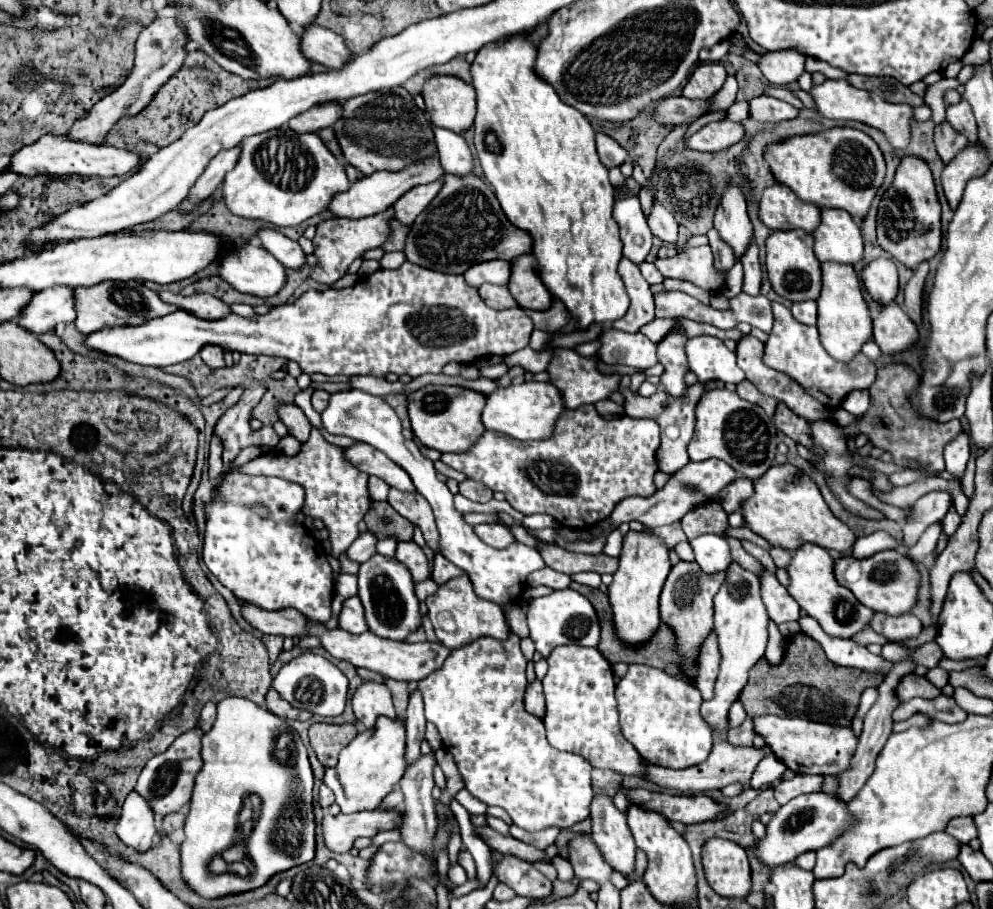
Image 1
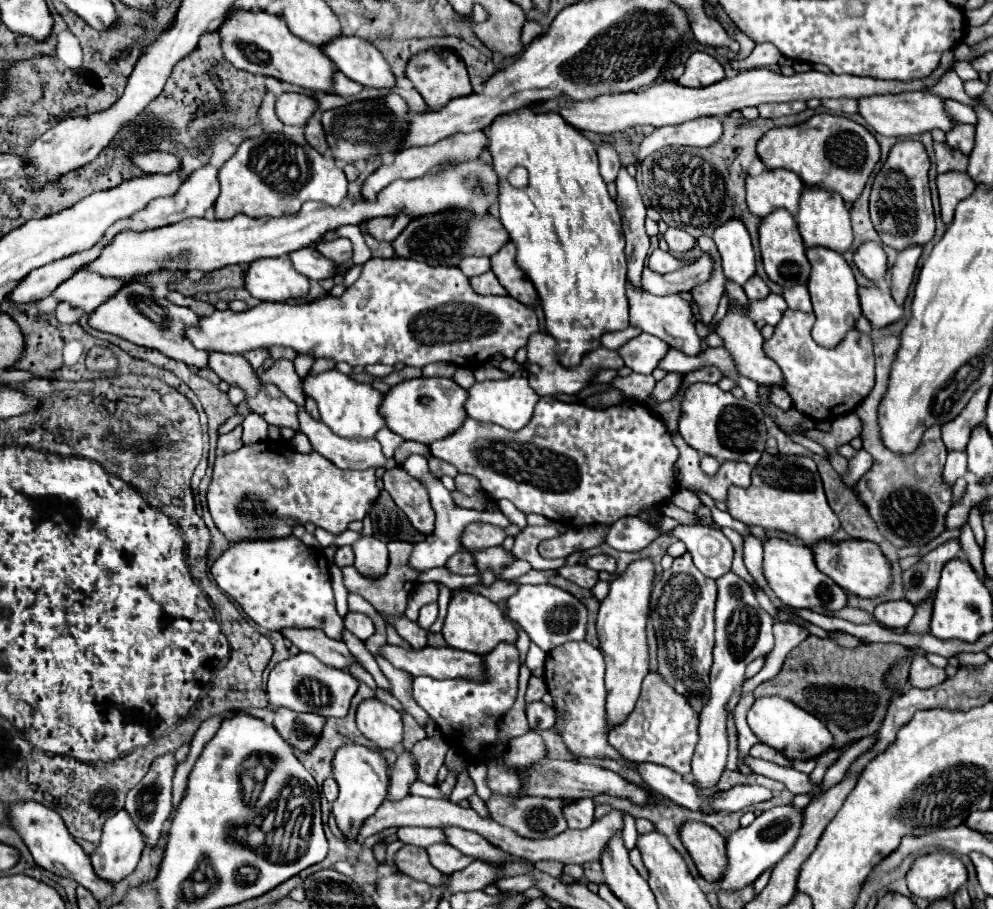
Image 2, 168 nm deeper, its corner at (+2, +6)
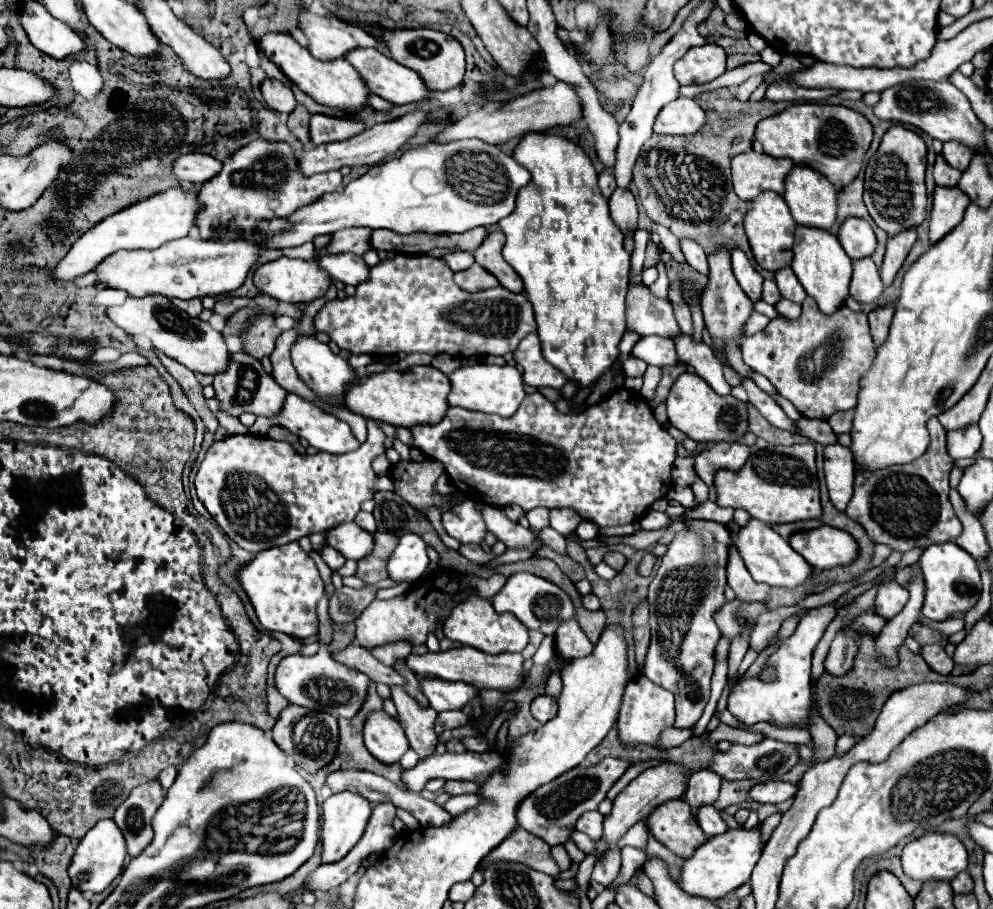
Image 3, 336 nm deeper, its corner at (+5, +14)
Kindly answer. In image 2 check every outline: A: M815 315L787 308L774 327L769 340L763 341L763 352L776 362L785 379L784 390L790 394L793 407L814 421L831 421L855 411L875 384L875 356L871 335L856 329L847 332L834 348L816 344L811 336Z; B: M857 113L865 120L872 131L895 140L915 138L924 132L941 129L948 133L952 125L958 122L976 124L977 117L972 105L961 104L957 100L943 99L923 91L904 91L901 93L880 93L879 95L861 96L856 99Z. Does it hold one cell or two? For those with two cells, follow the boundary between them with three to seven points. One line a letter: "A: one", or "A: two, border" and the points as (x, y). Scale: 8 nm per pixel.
A: one
B: two, border (943, 99), (945, 112), (955, 122)

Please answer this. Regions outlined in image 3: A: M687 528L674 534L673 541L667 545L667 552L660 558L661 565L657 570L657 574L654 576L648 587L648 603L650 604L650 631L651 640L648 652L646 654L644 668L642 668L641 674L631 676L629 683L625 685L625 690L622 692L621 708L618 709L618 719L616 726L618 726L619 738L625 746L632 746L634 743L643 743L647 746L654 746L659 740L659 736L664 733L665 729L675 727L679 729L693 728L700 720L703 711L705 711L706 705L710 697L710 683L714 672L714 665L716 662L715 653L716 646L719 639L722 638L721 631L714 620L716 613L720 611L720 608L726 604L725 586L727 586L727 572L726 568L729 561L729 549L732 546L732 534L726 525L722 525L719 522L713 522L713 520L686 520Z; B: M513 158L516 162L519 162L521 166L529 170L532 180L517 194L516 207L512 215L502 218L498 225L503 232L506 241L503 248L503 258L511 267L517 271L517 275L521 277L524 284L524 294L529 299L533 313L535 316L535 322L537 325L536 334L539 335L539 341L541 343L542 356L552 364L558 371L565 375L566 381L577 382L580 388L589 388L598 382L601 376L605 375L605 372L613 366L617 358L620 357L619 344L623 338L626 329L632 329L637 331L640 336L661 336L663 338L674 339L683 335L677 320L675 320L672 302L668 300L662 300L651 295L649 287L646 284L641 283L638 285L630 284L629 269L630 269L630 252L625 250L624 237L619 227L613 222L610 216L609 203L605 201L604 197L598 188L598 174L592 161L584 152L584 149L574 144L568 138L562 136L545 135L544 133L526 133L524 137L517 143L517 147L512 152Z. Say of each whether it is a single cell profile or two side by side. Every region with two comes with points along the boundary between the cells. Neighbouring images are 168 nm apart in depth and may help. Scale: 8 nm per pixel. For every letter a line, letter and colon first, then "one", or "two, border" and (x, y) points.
A: two, border (641, 674), (661, 685), (673, 695), (675, 709), (673, 726)
B: two, border (629, 283), (626, 294), (627, 307), (625, 316), (627, 328)

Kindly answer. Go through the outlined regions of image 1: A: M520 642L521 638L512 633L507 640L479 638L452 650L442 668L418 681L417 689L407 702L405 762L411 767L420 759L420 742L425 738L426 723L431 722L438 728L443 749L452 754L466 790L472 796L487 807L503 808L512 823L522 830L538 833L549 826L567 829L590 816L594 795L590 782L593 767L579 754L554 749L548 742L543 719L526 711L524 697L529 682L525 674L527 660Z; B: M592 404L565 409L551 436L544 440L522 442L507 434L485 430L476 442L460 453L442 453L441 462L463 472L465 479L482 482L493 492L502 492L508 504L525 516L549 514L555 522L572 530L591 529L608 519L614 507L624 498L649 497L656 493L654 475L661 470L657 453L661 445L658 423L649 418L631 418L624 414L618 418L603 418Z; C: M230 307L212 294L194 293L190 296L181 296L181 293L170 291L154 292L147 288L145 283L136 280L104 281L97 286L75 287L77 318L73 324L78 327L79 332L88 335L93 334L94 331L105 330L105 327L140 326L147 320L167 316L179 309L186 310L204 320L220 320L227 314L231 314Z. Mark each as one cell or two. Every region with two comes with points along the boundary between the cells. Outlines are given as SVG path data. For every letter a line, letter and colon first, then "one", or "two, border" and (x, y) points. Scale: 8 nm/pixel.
A: two, border (417, 688), (422, 697), (424, 717), (427, 721)
B: one
C: two, border (159, 293), (158, 295), (164, 301), (175, 304), (179, 308)

